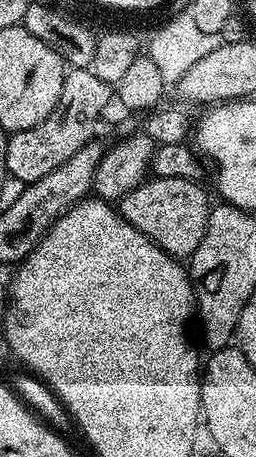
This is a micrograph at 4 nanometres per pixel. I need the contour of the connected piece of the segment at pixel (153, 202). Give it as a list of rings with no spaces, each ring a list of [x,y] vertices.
[[[152,176],[133,191],[129,191],[129,195],[125,195],[123,200],[118,202],[117,208],[127,222],[137,227],[137,231],[144,233],[153,243],[157,243],[157,247],[164,249],[169,256],[190,259],[193,251],[201,247],[201,239],[205,239],[205,227],[209,223],[209,215],[213,208],[212,202],[207,202],[206,191],[199,184],[198,180]]]

